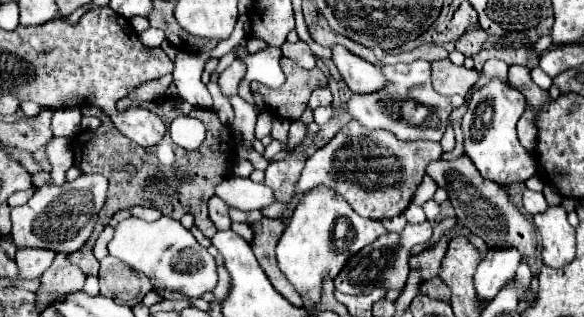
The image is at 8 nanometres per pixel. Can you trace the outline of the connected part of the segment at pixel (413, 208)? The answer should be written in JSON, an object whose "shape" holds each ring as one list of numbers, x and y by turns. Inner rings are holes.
{"shape":[[410,204,404,216,406,216,406,220,408,220,408,222,412,222,412,224,420,224,420,222,424,222,424,220,426,220,424,210,422,210,420,206,416,206,416,204]]}

